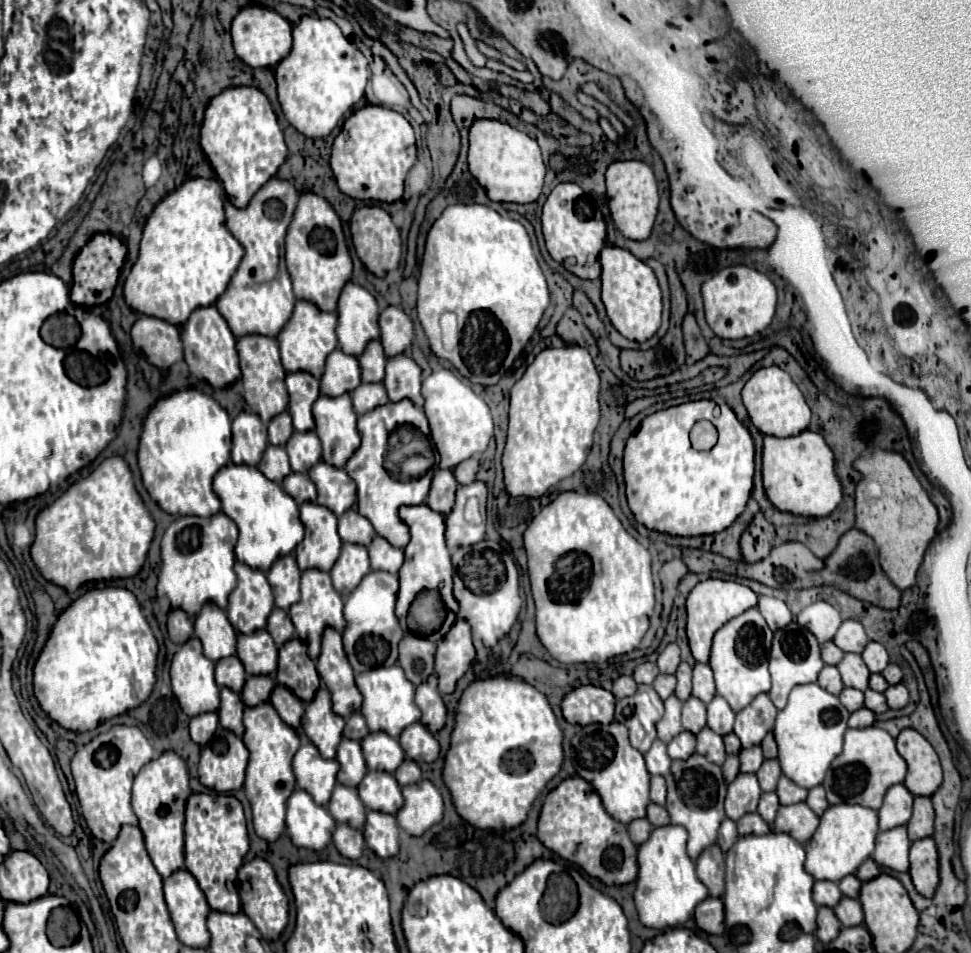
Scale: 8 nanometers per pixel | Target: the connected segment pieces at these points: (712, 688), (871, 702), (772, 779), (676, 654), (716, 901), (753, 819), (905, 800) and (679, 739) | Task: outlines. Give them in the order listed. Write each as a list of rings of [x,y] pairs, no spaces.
[[[696,664],[694,666],[694,678],[692,678],[694,690],[692,696],[700,698],[702,702],[710,702],[716,696],[716,684],[714,684],[714,674],[708,664]]]
[[[868,688],[868,690],[864,692],[864,696],[866,696],[864,706],[866,706],[868,710],[872,710],[874,714],[882,714],[882,712],[886,712],[886,710],[888,710],[888,704],[886,704],[884,694],[874,692],[874,690],[870,690],[870,688]]]
[[[764,760],[762,768],[756,772],[756,776],[758,776],[762,792],[772,792],[778,784],[778,778],[782,776],[782,768],[780,768],[778,760]]]
[[[668,644],[658,656],[658,668],[662,674],[674,674],[680,664],[680,648],[678,644]]]
[[[706,898],[696,906],[694,920],[698,928],[708,934],[722,934],[724,932],[724,906],[720,898]]]
[[[756,812],[754,814],[748,814],[748,816],[742,816],[736,824],[738,824],[738,834],[740,836],[748,836],[748,834],[768,834],[770,832],[770,826]]]
[[[894,784],[886,792],[884,804],[878,810],[880,830],[890,830],[890,828],[908,824],[908,820],[912,816],[912,800],[914,800],[914,796],[908,792],[908,788],[904,784]]]
[[[680,732],[670,744],[668,744],[668,756],[672,760],[686,760],[696,752],[696,736],[692,732]]]

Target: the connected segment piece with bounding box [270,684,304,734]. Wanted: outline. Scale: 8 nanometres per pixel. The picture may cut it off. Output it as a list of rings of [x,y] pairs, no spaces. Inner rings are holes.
[[[276,686],[272,696],[270,696],[270,704],[276,708],[276,712],[280,714],[280,718],[294,728],[298,734],[302,734],[302,718],[304,718],[304,702],[300,702],[288,688],[284,686]]]

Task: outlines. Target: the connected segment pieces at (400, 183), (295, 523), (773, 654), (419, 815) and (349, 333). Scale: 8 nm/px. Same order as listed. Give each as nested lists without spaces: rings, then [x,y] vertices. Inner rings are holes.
[[[364,106],[356,110],[342,126],[332,144],[330,166],[338,188],[358,200],[396,202],[404,194],[404,178],[416,162],[418,150],[410,122],[396,110],[384,106]]]
[[[226,464],[214,476],[214,492],[222,502],[222,512],[230,516],[240,530],[236,544],[238,562],[268,572],[280,556],[294,552],[296,544],[304,538],[304,524],[300,522],[296,502],[282,490],[282,486],[268,480],[256,466]]]
[[[792,622],[784,630],[774,634],[774,644],[770,650],[770,674],[772,674],[772,690],[768,692],[770,700],[778,710],[782,710],[788,702],[788,694],[798,684],[810,684],[818,680],[818,672],[822,670],[824,662],[820,658],[820,644],[812,632]]]
[[[430,780],[402,788],[404,808],[396,814],[398,826],[412,836],[422,836],[444,818],[444,800]]]
[[[348,282],[338,302],[338,346],[344,354],[360,356],[372,340],[380,338],[380,308],[362,286]]]

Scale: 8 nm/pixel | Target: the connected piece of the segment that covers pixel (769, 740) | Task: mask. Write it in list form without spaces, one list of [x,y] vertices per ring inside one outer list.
[[[772,732],[762,740],[762,750],[764,750],[764,758],[778,758],[778,746]]]

